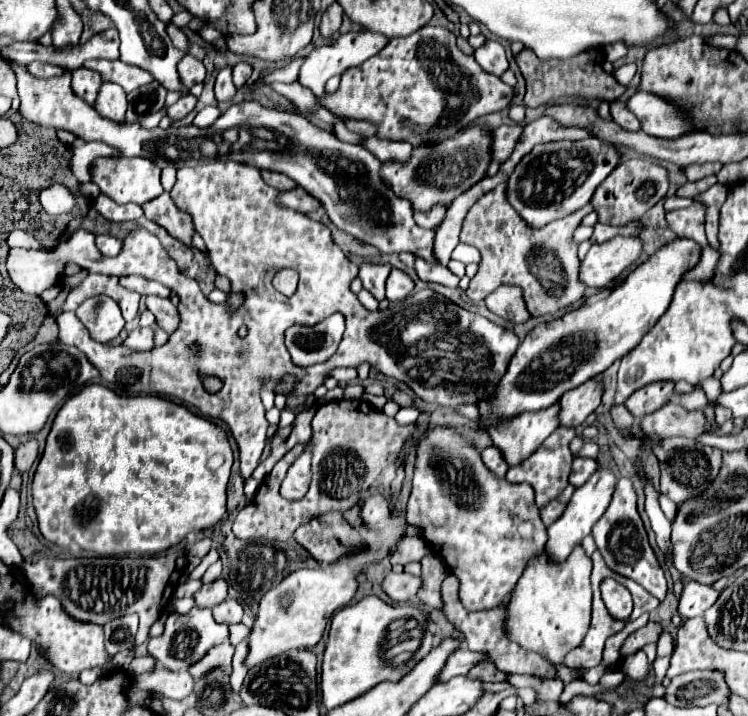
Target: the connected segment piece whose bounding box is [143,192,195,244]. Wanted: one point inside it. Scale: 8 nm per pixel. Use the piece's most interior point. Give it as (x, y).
(161, 209)

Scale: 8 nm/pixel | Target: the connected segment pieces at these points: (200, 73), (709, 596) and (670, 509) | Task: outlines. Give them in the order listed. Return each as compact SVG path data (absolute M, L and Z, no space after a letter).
M185 54L185 56L179 60L177 70L179 70L179 78L181 78L183 86L187 86L187 88L191 88L193 84L205 80L205 66L203 66L203 62L197 60L197 58L191 56L191 54Z
M689 580L679 600L679 614L683 610L683 612L689 612L687 618L695 618L703 614L709 606L713 606L717 598L719 598L719 592L713 586L703 586L703 584Z
M661 494L661 498L659 498L659 502L661 502L661 510L665 512L667 520L673 524L673 522L675 522L675 518L677 518L677 510L679 510L679 506L677 506L675 502L671 502L669 498L665 498L663 494Z

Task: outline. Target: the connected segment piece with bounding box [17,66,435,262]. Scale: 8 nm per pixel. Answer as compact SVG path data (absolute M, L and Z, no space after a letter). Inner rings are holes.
M17 66L17 90L21 98L19 114L43 128L67 130L83 140L99 140L107 146L121 152L121 156L143 156L153 160L157 166L197 166L199 162L215 162L215 160L237 160L259 170L273 170L287 174L299 186L303 186L309 194L321 200L325 212L331 222L343 232L373 244L379 252L395 252L405 250L413 252L419 258L433 262L433 230L423 230L413 220L413 210L407 200L397 196L387 182L381 180L379 168L381 162L365 150L361 144L341 142L335 134L325 132L313 126L307 118L295 116L289 112L277 112L261 106L255 100L233 102L225 114L217 118L217 122L209 128L197 126L171 126L167 130L153 128L147 130L139 122L115 122L103 118L93 110L91 104L77 98L71 90L69 72L61 78L37 80L23 66ZM317 156L343 156L347 160L359 162L363 166L357 176L357 184L345 184L343 192L337 186L335 178L323 172L317 164Z

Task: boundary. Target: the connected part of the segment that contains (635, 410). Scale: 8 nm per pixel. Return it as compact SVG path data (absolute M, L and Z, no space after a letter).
M655 382L655 384L643 386L641 390L635 390L625 400L625 406L635 418L641 418L641 416L657 410L665 402L669 402L671 394L673 394L673 388L675 388L673 382Z

